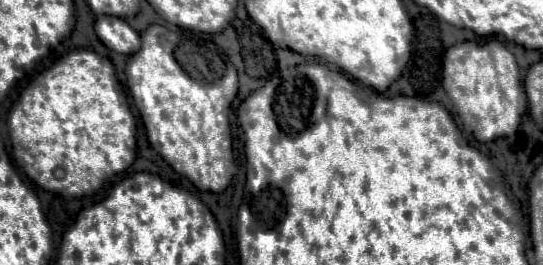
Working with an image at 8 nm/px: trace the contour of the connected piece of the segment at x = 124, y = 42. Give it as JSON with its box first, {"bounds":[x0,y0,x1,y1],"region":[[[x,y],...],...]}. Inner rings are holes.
{"bounds":[95,16,141,54],"region":[[[99,16],[95,22],[95,32],[107,48],[119,54],[133,54],[141,46],[139,32],[119,16]]]}

